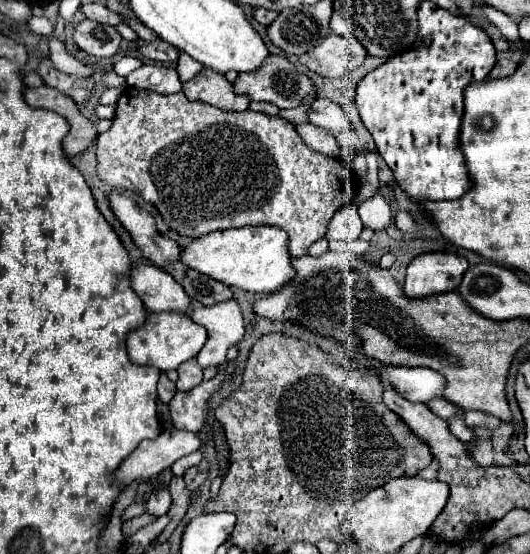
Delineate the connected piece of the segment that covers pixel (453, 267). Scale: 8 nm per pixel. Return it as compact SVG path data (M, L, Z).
M421 254L409 264L403 290L411 300L423 300L441 292L455 292L467 268L469 262L455 254Z

